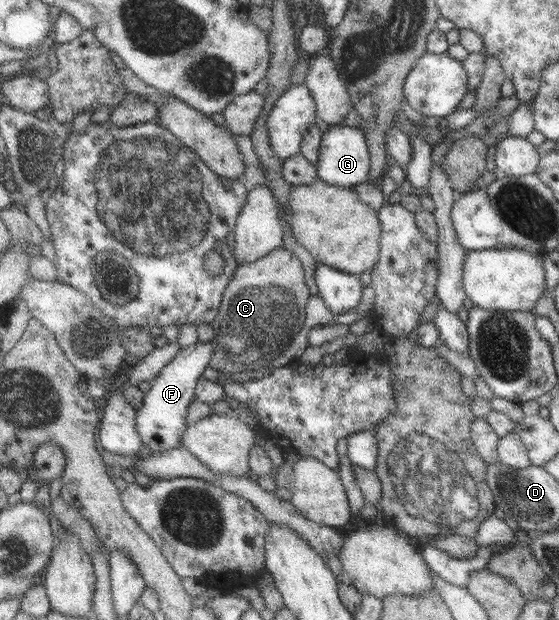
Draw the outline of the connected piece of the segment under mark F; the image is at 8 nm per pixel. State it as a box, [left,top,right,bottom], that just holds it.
[137,341,216,452]

